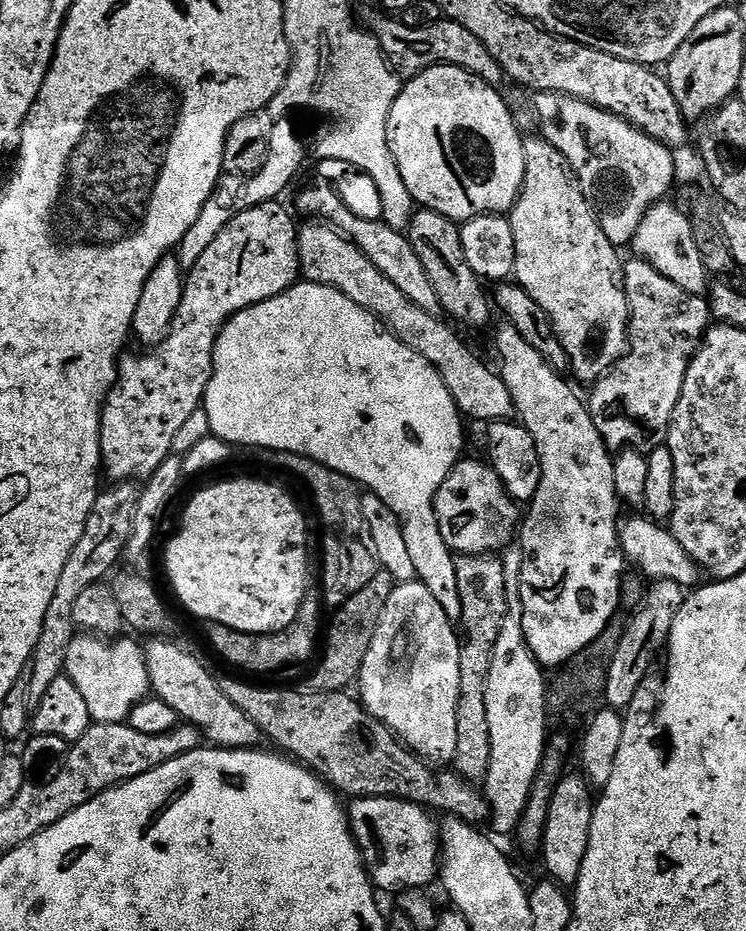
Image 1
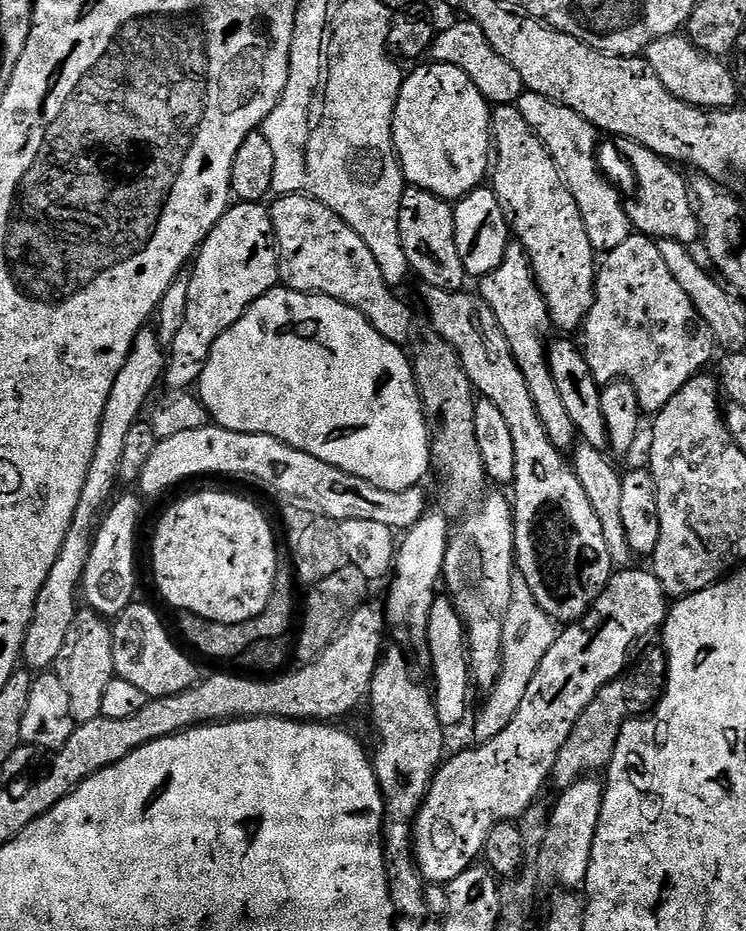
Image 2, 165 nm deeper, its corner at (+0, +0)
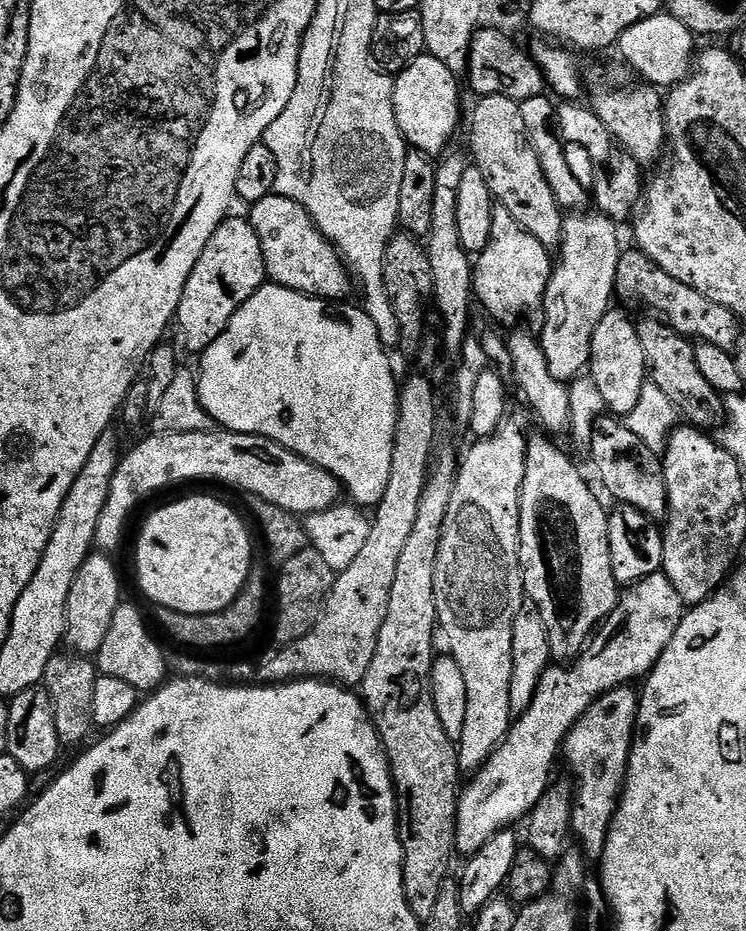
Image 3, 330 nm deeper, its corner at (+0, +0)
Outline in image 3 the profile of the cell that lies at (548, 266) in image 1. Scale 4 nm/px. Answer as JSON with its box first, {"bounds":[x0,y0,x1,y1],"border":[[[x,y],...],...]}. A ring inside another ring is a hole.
{"bounds":[468,96,566,249],"border":[[[481,96],[475,102],[472,121],[468,124],[470,156],[474,166],[482,170],[493,201],[510,210],[510,218],[514,218],[518,226],[530,230],[542,246],[555,249],[560,243],[566,216],[554,198],[554,190],[550,190],[550,182],[546,182],[542,174],[538,154],[534,154],[534,146],[528,140],[526,122],[522,122],[519,103],[505,96]]]}

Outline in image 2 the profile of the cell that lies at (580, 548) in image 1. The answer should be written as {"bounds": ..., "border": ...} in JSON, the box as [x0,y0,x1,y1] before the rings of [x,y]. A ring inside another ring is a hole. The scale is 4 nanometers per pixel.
{"bounds":[478,242,578,449],"border":[[[518,242],[509,243],[502,258],[502,266],[479,277],[478,284],[478,295],[488,303],[490,310],[494,310],[494,318],[498,318],[502,334],[506,334],[506,342],[510,342],[514,362],[518,362],[522,374],[526,374],[526,386],[530,386],[530,396],[534,398],[534,406],[538,410],[538,418],[542,418],[542,426],[546,426],[548,436],[556,448],[571,449],[577,443],[578,433],[576,424],[570,418],[570,413],[558,394],[558,386],[554,386],[554,374],[550,374],[549,349],[546,347],[546,340],[544,344],[543,338],[540,337],[550,328],[548,307],[536,285],[528,251]]]}

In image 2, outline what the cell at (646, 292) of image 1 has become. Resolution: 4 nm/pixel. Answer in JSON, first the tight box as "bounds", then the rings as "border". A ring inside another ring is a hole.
{"bounds":[582,234,718,414],"border":[[[639,234],[628,236],[626,242],[622,242],[622,246],[614,246],[614,250],[603,257],[596,274],[596,297],[592,303],[590,314],[583,322],[583,332],[584,344],[582,340],[582,351],[596,381],[603,386],[611,384],[613,380],[627,378],[638,394],[641,409],[645,413],[649,412],[649,414],[661,412],[666,406],[666,402],[670,402],[670,398],[674,398],[674,394],[678,394],[678,390],[682,390],[682,386],[686,386],[688,380],[691,380],[693,376],[701,375],[707,369],[704,367],[711,362],[712,355],[718,352],[716,339],[706,322],[706,318],[702,318],[702,314],[696,309],[694,302],[690,300],[690,294],[686,294],[686,290],[682,290],[682,286],[678,286],[677,279],[670,272],[670,266],[666,266],[666,258],[662,258],[659,243],[653,237]]]}

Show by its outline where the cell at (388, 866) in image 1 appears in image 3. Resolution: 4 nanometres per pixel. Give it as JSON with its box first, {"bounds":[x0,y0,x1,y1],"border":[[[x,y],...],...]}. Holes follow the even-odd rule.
{"bounds":[456,571,685,857],"border":[[[663,571],[650,574],[636,584],[627,585],[621,591],[620,600],[614,610],[575,660],[567,666],[549,666],[545,670],[534,690],[534,698],[528,709],[513,719],[503,744],[469,779],[472,781],[463,785],[456,807],[456,852],[462,854],[461,857],[473,856],[475,852],[482,850],[482,846],[486,846],[486,842],[490,842],[490,838],[494,838],[494,834],[516,826],[512,824],[519,825],[528,813],[534,810],[536,803],[550,787],[550,781],[553,779],[552,763],[555,762],[556,756],[558,760],[561,755],[564,740],[570,734],[571,728],[600,696],[615,688],[631,685],[634,682],[631,680],[639,681],[647,677],[658,658],[662,658],[670,638],[674,638],[674,630],[678,630],[685,611],[684,599],[678,594],[678,590],[674,590],[674,582],[670,582],[670,578],[665,576]]]}

